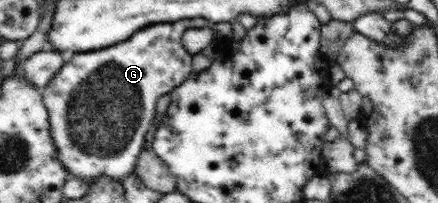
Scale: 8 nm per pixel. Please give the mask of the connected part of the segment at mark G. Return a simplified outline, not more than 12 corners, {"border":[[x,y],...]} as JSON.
{"border":[[161,21],[68,54],[42,90],[71,176],[121,181],[192,74]]}

